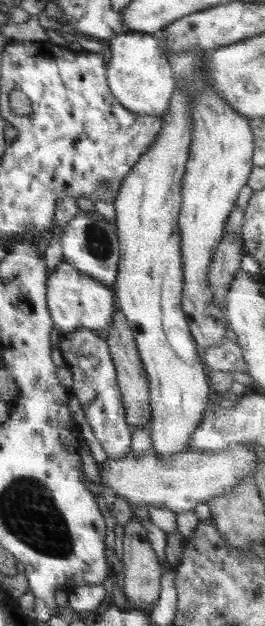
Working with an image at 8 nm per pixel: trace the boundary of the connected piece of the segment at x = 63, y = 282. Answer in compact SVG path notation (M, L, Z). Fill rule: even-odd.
M65 263L48 274L46 282L47 309L51 315L54 328L59 333L67 333L77 329L107 329L115 322L118 304L116 294L104 283L77 270L76 266Z

